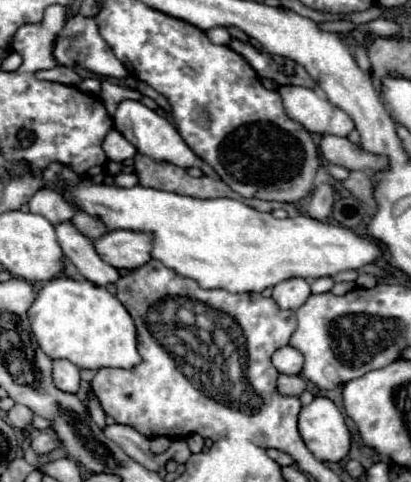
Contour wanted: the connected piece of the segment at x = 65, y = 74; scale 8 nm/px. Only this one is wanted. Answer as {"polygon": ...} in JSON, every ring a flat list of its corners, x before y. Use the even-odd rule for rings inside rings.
{"polygon":[[57,65,49,70,37,71,35,76,40,80,55,81,73,86,77,86,82,82,82,78,72,68,62,65]]}

